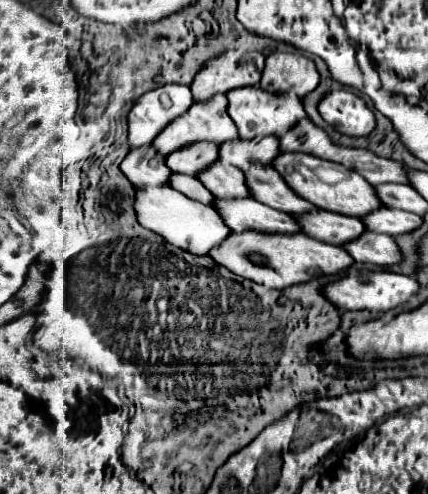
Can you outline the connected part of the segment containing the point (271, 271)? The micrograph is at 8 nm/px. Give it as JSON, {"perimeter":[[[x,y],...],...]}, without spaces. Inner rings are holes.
{"perimeter":[[[229,234],[213,254],[209,254],[217,264],[225,266],[233,274],[253,280],[257,284],[283,290],[287,286],[311,282],[311,276],[317,274],[339,274],[353,264],[353,258],[341,246],[329,246],[325,242],[317,242],[307,234],[273,234],[273,238],[265,238],[265,234]]]}

